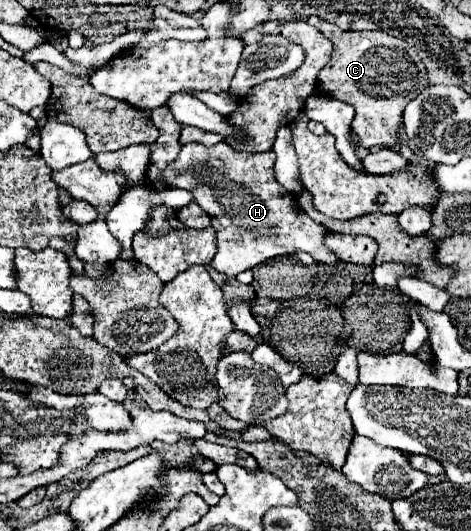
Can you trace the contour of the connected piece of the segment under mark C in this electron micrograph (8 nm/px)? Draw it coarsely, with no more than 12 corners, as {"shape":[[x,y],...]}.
{"shape":[[382,30],[344,32],[324,96],[354,106],[366,148],[400,146],[404,108],[428,86],[414,46]]}

